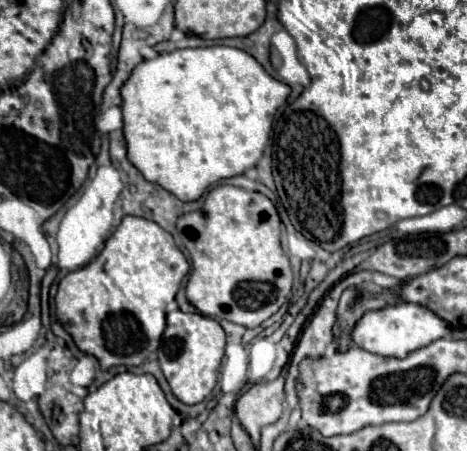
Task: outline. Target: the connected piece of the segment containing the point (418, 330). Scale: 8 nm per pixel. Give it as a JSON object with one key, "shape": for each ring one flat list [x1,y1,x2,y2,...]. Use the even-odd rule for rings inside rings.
{"shape":[[400,302,396,306,388,306,384,310,374,310,364,314,352,332,352,340,356,346,378,356,406,358,410,352,422,346,428,346,430,342,444,338,448,334,450,334,448,322,438,318,432,310,426,310,424,306,418,306,412,302]]}

